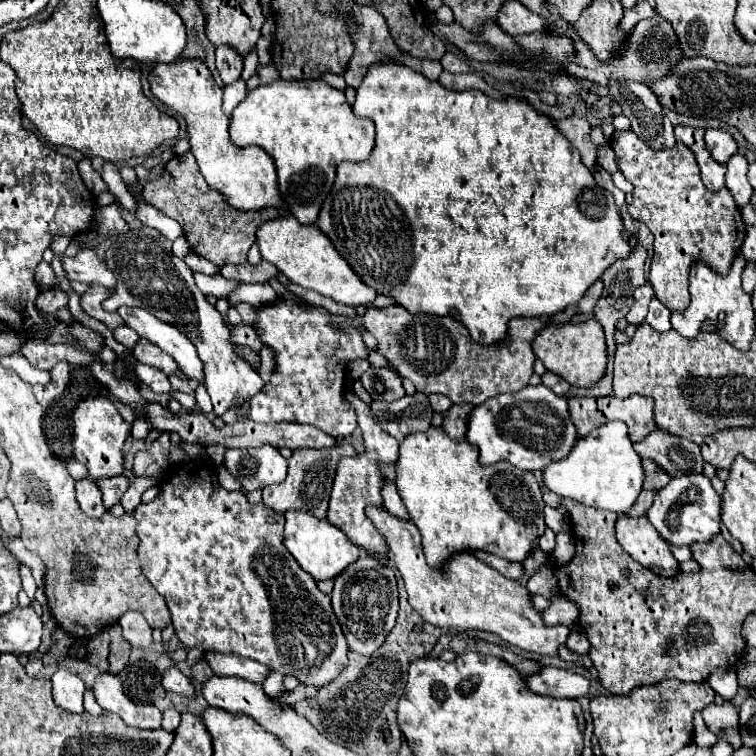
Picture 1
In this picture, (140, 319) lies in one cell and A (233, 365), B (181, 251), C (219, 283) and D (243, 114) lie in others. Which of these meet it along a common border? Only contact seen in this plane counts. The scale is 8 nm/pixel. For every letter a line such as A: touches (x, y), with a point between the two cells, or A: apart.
A: touches (176, 328)
B: apart
C: apart
D: apart

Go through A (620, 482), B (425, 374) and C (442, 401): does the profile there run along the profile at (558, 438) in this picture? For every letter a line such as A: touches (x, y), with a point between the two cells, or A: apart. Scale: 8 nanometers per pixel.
A: touches (562, 458)
B: touches (499, 394)
C: apart

